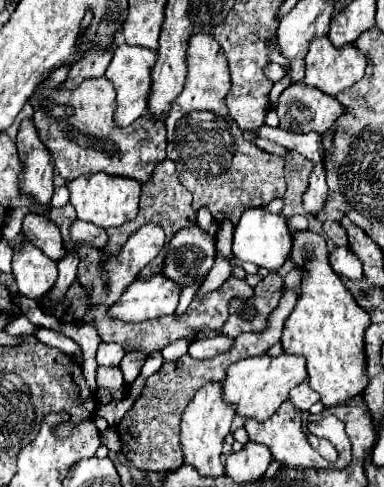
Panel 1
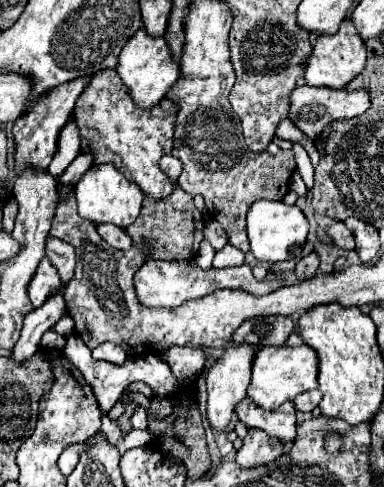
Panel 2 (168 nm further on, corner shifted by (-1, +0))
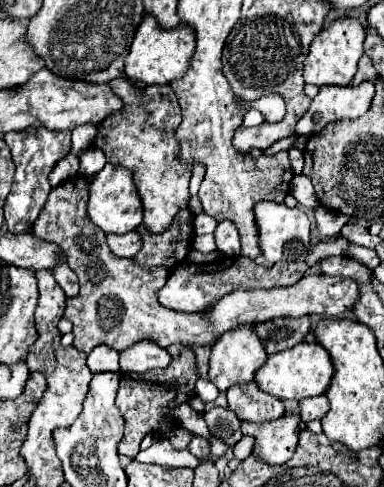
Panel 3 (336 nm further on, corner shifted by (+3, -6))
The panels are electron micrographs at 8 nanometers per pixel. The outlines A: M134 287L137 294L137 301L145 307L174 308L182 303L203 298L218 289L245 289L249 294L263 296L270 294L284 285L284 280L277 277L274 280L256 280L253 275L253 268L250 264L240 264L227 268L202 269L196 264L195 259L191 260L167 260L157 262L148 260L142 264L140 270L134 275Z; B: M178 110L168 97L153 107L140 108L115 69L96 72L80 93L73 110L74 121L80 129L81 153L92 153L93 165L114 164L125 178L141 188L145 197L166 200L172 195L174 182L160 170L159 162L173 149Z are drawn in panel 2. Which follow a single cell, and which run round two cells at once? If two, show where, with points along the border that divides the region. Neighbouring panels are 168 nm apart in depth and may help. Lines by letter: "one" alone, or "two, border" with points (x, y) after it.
A: one
B: one

